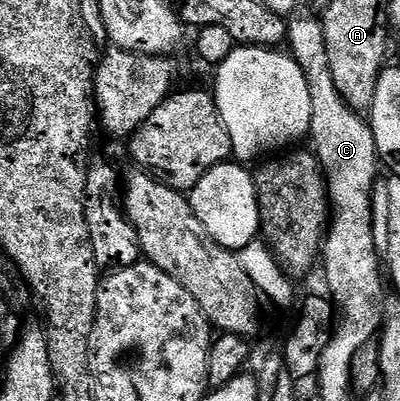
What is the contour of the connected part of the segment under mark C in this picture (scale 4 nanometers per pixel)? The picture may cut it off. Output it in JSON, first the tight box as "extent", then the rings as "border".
{"extent":[287,18,383,381],"border":[[[320,18],[296,19],[289,23],[287,47],[303,69],[303,77],[307,77],[307,89],[311,89],[308,138],[313,139],[311,150],[321,164],[331,208],[323,240],[323,267],[325,263],[327,295],[335,308],[335,322],[317,361],[316,373],[318,380],[329,381],[333,377],[343,377],[345,370],[351,371],[356,350],[375,338],[383,318],[383,263],[377,260],[379,239],[373,233],[373,182],[377,179],[379,156],[372,126],[366,120],[364,123],[361,120],[364,118],[352,111],[347,101],[339,97],[339,89],[335,89]]]}

